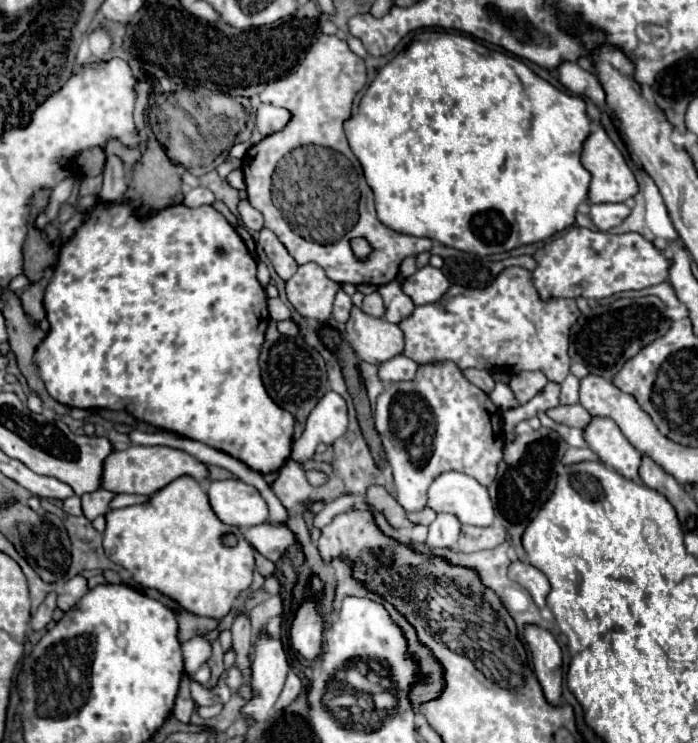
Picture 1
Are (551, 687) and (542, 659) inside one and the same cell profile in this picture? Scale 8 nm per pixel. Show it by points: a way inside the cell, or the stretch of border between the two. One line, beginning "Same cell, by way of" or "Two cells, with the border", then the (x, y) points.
Same cell, by way of (542, 668)

